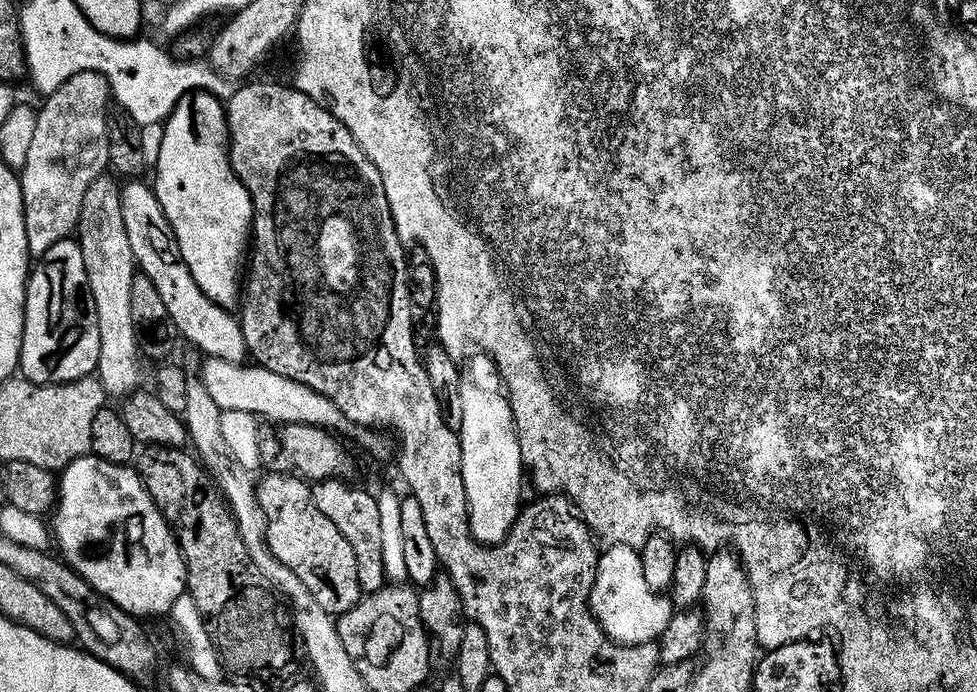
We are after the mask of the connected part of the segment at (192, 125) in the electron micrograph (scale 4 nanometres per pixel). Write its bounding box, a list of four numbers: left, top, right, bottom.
[154,91,252,309]

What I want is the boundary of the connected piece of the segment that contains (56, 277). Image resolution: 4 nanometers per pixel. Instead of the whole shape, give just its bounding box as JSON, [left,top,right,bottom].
[19,239,99,384]

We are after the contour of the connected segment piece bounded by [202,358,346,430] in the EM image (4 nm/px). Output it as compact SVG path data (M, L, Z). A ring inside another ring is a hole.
M205 359L204 377L202 383L204 389L214 398L214 402L220 407L221 412L230 410L242 410L251 412L257 418L263 418L268 422L275 422L277 425L285 424L309 424L319 428L337 430L342 426L345 427L346 421L342 410L330 402L322 394L310 390L297 380L286 378L282 374L274 374L274 370L251 366L246 368L245 363L235 364L225 360ZM264 416L264 417L263 417Z

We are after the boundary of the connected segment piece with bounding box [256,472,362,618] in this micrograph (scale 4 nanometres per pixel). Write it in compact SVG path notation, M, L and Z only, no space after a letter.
M268 472L259 477L256 485L258 506L266 518L266 542L278 562L294 570L302 586L321 604L331 616L339 618L342 613L356 607L362 598L358 582L358 562L350 542L342 538L338 526L314 506L312 489L299 475Z

